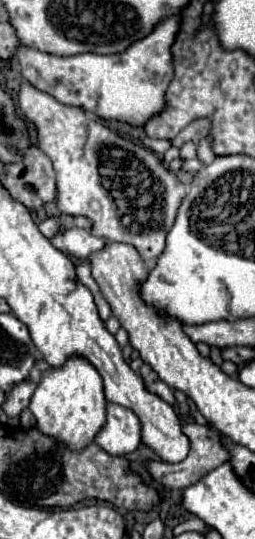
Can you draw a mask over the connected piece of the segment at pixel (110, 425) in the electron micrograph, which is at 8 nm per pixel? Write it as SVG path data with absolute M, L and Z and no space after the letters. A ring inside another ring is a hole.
M107 403L107 423L95 437L95 443L109 455L127 455L141 445L141 421L121 405Z

